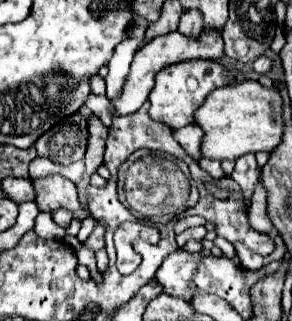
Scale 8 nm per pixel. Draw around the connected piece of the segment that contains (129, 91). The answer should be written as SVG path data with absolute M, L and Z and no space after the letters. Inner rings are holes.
M203 30L201 36L195 38L195 40L187 40L181 32L171 32L171 34L165 34L165 36L153 38L151 42L147 42L135 54L133 64L131 64L131 70L129 70L129 74L125 78L125 84L123 84L121 96L111 100L111 112L113 112L113 116L129 116L129 114L135 114L139 110L139 106L149 98L149 92L153 88L155 74L159 70L163 70L165 66L177 64L177 62L183 62L183 60L193 60L193 58L215 58L215 56L221 56L221 54L223 54L221 34L209 32L209 30Z

